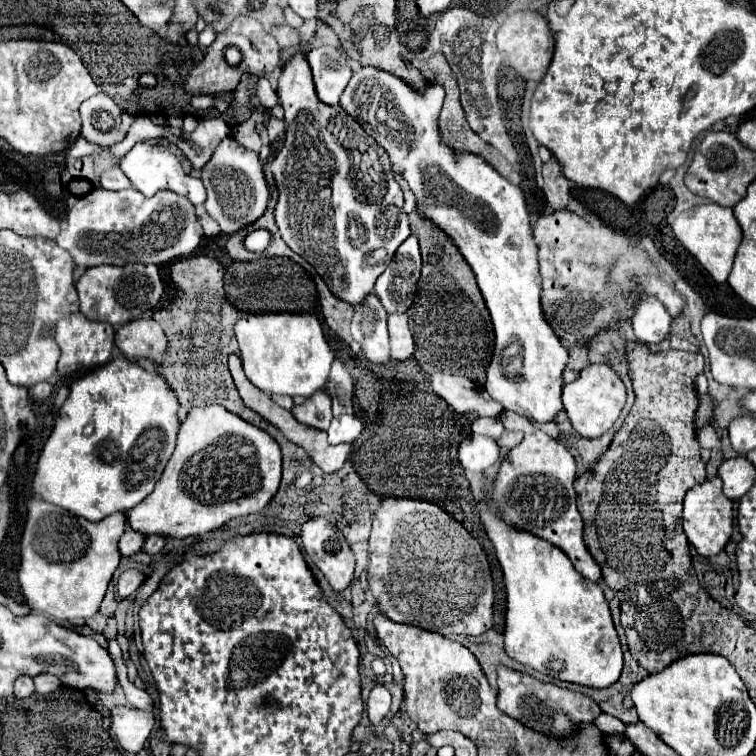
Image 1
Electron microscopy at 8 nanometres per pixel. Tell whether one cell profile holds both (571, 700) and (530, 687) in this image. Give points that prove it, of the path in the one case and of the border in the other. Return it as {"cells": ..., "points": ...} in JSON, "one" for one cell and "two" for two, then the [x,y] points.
{"cells":"one","points":[[551,687]]}

